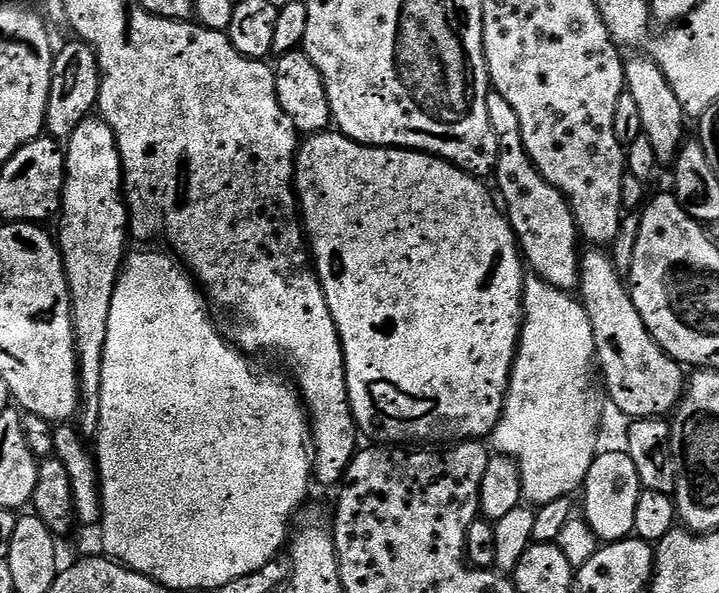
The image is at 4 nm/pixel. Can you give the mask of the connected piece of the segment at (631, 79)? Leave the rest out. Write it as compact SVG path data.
M632 54L624 61L624 82L626 92L634 96L639 109L643 136L650 138L650 146L654 146L657 165L671 165L680 153L680 145L686 139L684 123L686 117L682 110L682 102L678 102L678 94L670 90L670 82L666 82L666 74L657 66L655 59L649 55Z

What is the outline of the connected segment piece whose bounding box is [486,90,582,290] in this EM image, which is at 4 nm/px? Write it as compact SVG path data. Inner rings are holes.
M489 91L486 114L490 114L490 126L498 138L498 162L494 173L496 184L500 187L498 196L527 267L550 286L575 289L580 282L582 248L579 244L582 240L567 196L550 186L550 182L546 182L546 178L542 178L540 171L533 166L524 149L518 114L514 114L514 106L510 106L502 94Z

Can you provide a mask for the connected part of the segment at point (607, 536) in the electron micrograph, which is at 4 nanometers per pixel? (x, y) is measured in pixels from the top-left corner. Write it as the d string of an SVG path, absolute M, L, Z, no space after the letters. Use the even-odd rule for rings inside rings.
M601 451L592 461L588 476L584 479L582 497L584 496L583 519L591 526L597 541L611 542L627 540L634 533L634 514L638 514L638 502L642 485L638 470L627 451Z

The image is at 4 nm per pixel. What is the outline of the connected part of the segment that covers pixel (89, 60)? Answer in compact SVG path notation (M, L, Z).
M75 42L57 51L52 58L52 81L46 102L44 126L52 139L66 142L83 120L93 115L100 98L100 67L96 52L88 44Z

